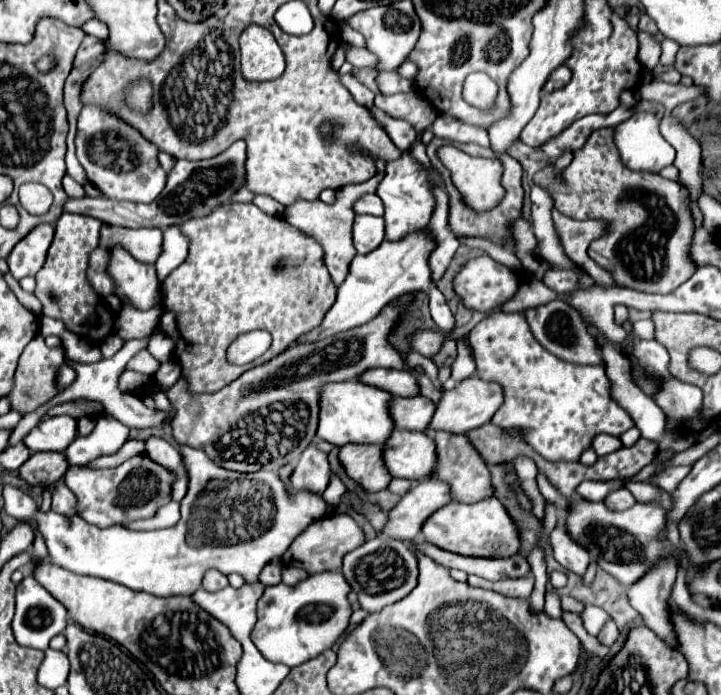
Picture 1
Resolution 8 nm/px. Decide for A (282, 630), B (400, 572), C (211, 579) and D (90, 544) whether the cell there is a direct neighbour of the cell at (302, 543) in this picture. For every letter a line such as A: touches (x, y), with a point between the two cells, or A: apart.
A: touches (325, 570)
B: touches (350, 551)
C: apart
D: touches (308, 525)

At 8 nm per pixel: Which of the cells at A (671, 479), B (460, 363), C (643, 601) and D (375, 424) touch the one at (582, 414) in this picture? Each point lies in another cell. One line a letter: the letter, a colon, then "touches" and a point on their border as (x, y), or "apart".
A: apart
B: touches (473, 354)
C: apart
D: apart

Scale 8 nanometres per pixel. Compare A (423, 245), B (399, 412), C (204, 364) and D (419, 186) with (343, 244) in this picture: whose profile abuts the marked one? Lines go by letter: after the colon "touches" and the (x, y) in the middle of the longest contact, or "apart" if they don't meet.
A: touches (347, 271)
B: apart
C: touches (317, 243)
D: touches (380, 183)

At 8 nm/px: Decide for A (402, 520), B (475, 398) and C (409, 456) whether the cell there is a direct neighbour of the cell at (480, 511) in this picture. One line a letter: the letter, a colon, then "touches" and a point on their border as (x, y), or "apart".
A: touches (433, 514)
B: apart
C: apart

